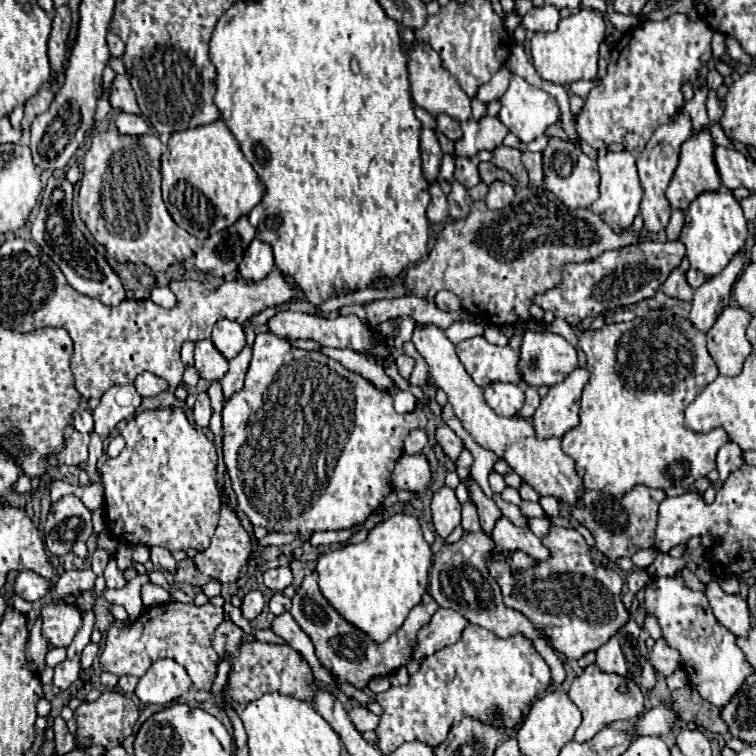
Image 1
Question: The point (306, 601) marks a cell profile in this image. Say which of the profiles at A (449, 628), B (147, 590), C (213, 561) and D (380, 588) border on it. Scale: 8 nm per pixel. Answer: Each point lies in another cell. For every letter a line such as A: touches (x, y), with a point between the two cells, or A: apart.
A: touches (417, 634)
B: apart
C: apart
D: touches (351, 622)

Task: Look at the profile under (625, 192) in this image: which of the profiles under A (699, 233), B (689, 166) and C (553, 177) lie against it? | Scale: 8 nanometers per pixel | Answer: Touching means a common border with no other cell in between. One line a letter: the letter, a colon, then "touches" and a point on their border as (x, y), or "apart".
A: apart
B: apart
C: touches (598, 185)

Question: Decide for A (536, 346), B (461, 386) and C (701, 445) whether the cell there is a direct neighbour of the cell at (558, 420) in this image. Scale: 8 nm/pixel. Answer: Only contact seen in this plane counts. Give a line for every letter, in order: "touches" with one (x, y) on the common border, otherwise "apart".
A: touches (564, 377)
B: touches (544, 437)
C: touches (580, 403)

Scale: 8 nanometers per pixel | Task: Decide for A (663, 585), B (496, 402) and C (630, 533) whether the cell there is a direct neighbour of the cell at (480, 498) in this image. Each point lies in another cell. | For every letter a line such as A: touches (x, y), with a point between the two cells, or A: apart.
A: apart
B: apart
C: apart

